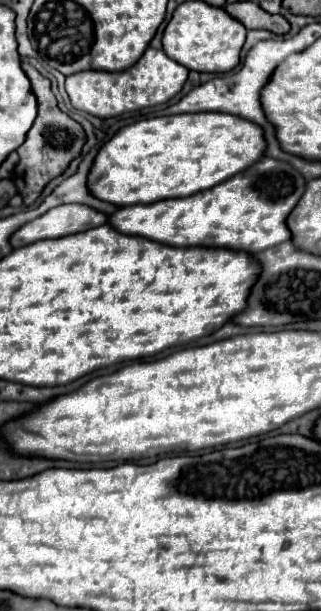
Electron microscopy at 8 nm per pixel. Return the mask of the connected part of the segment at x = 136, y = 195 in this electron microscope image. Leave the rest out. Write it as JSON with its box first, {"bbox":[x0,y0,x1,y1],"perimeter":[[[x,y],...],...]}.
{"bbox":[88,113,262,207],"perimeter":[[[184,113],[170,117],[142,119],[128,127],[122,127],[96,155],[90,175],[88,191],[106,203],[126,207],[134,203],[154,203],[162,199],[188,197],[198,191],[210,189],[224,179],[240,173],[262,159],[262,129],[250,125],[250,121],[238,121],[238,117],[226,117],[226,113]]]}

